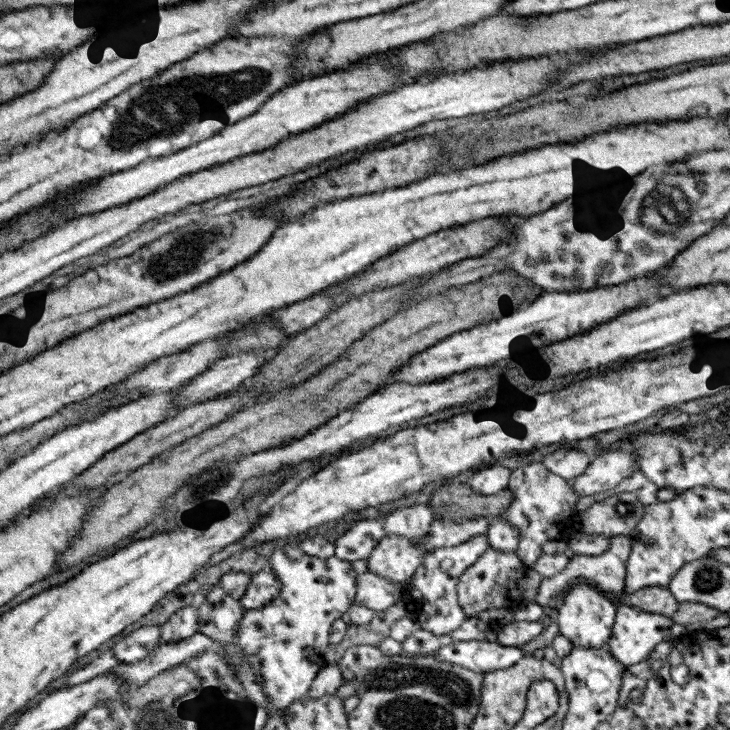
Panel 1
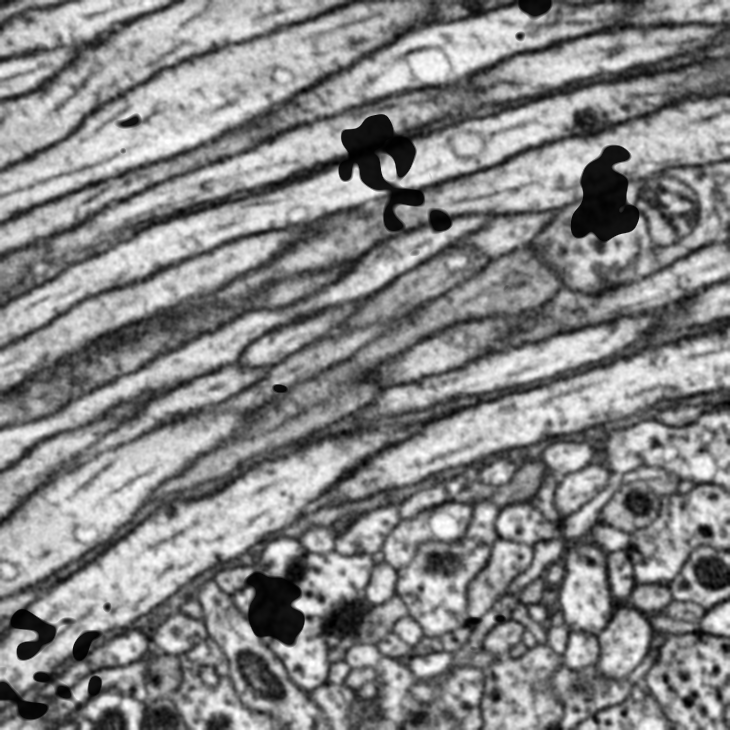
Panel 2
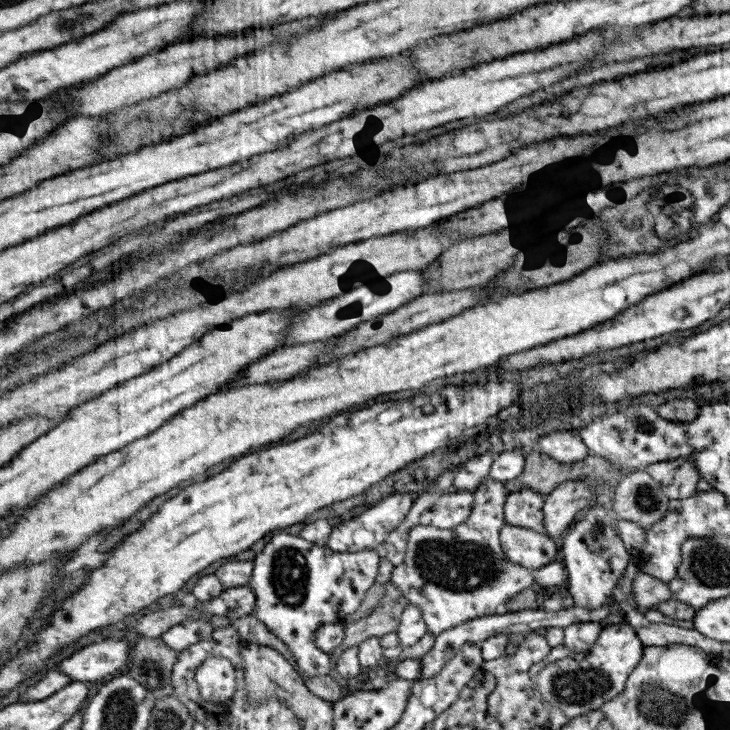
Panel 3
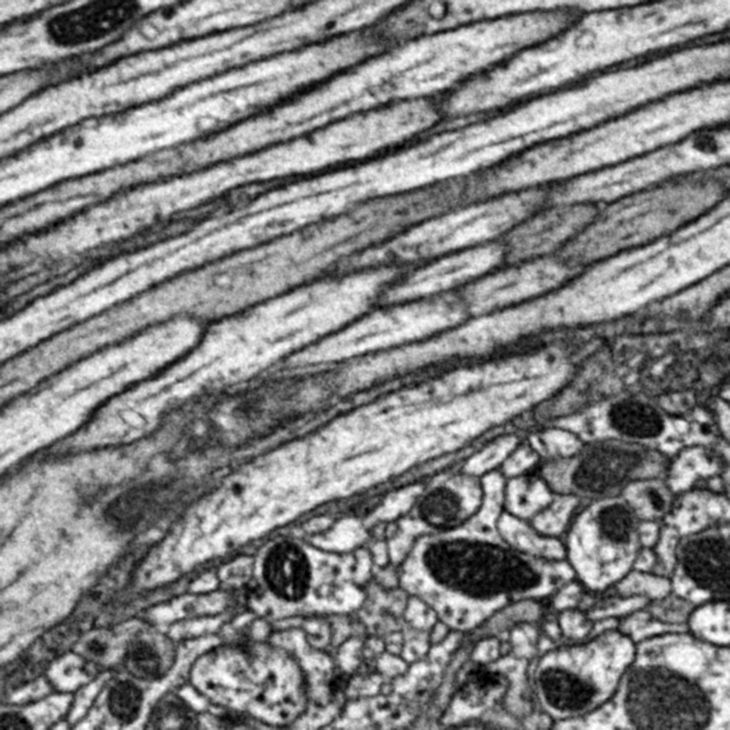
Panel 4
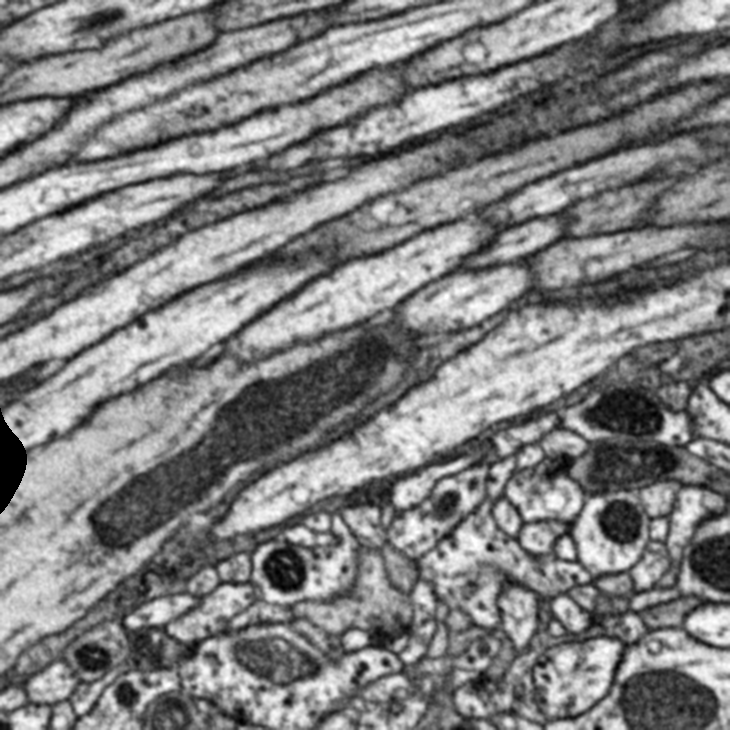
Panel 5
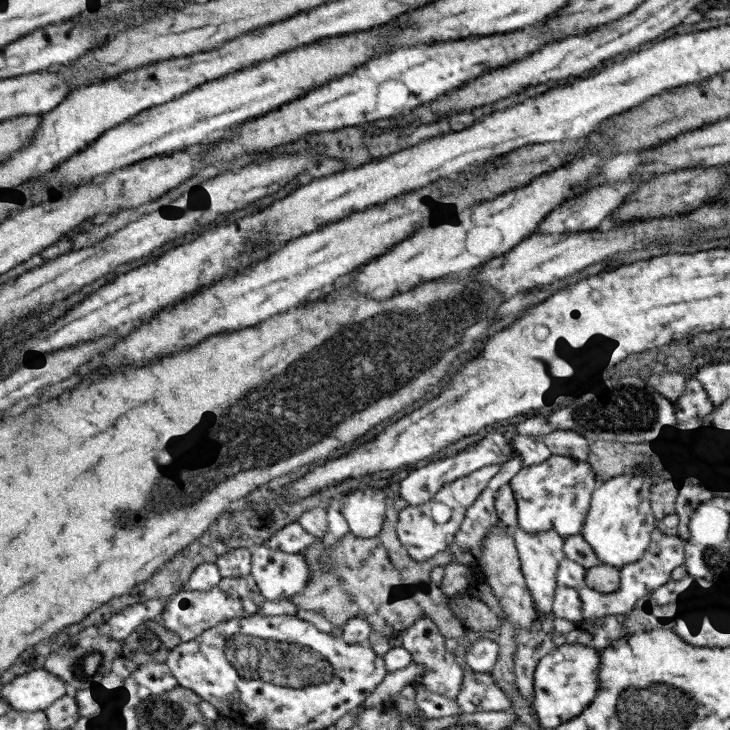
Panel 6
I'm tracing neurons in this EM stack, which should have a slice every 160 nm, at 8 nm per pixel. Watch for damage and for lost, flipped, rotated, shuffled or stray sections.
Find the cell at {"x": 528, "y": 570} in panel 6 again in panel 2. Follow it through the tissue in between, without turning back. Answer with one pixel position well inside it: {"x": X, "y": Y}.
{"x": 572, "y": 492}

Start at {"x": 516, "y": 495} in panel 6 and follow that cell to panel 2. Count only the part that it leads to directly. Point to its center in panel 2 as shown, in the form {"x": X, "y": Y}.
{"x": 519, "y": 522}

